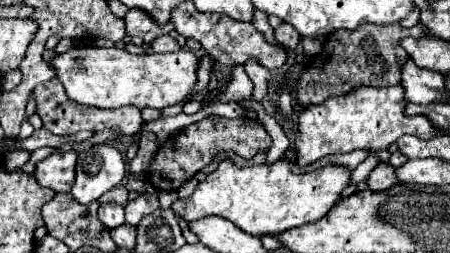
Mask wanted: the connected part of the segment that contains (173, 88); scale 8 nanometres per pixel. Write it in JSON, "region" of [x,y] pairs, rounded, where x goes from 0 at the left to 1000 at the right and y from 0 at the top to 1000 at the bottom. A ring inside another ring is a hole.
{"region":[[[171,186],[127,217],[113,257],[127,281],[131,320],[140,328],[144,368],[180,415],[224,431],[260,431],[273,415],[300,415],[309,431],[362,431],[371,415],[393,415],[420,383],[438,328],[442,233],[420,194],[362,217],[291,217],[269,186]]]}

